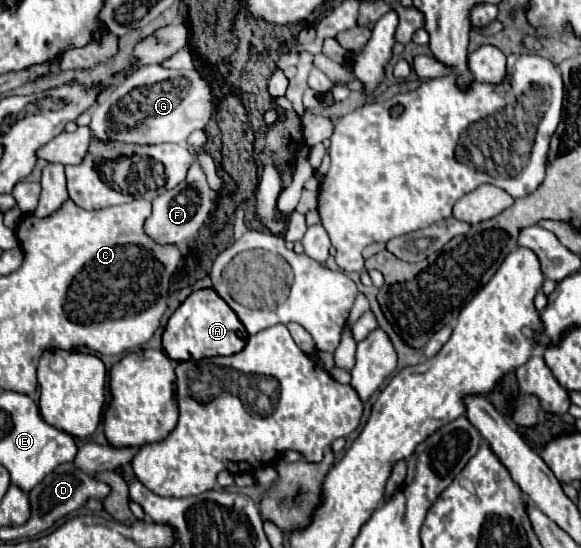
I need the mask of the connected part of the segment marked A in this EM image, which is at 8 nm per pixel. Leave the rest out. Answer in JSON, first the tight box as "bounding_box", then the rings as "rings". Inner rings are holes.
{"bounding_box":[162,288,248,362],"rings":[[[202,288],[192,292],[170,316],[166,330],[162,334],[162,346],[166,354],[180,362],[180,360],[202,360],[210,356],[230,356],[240,352],[246,346],[248,332],[230,310],[230,306],[212,290],[212,288]]]}

